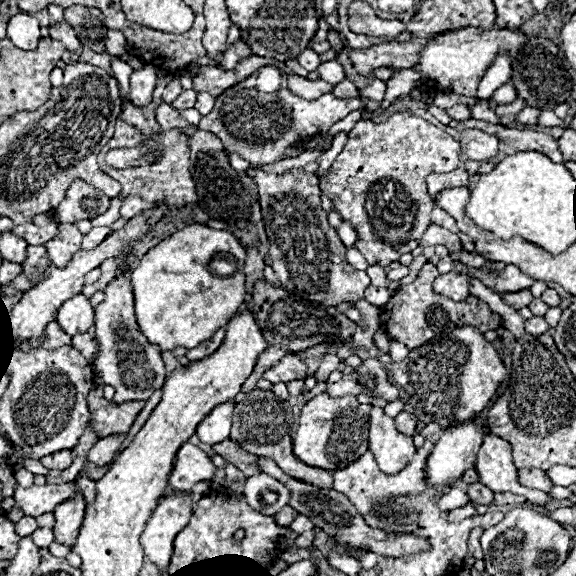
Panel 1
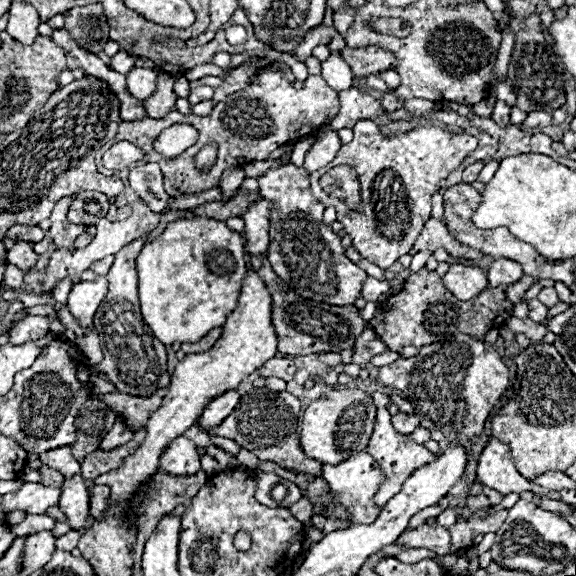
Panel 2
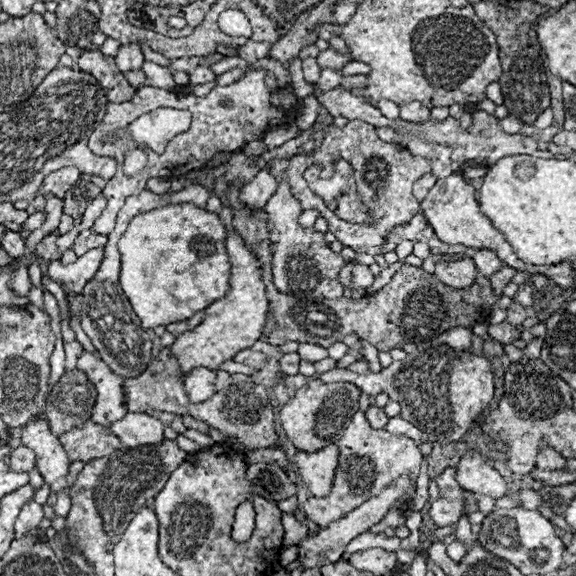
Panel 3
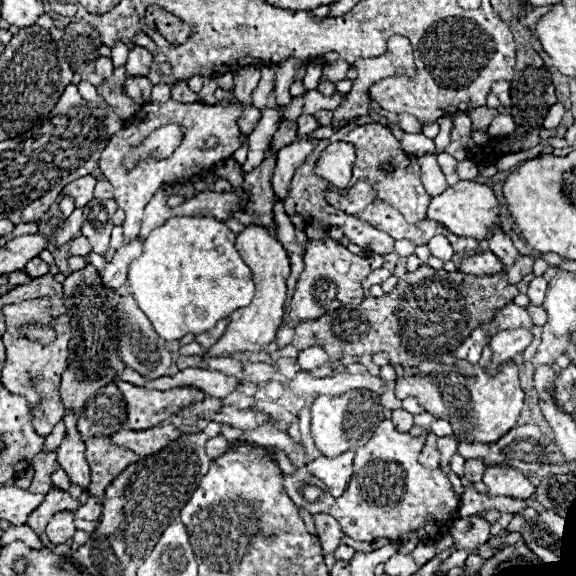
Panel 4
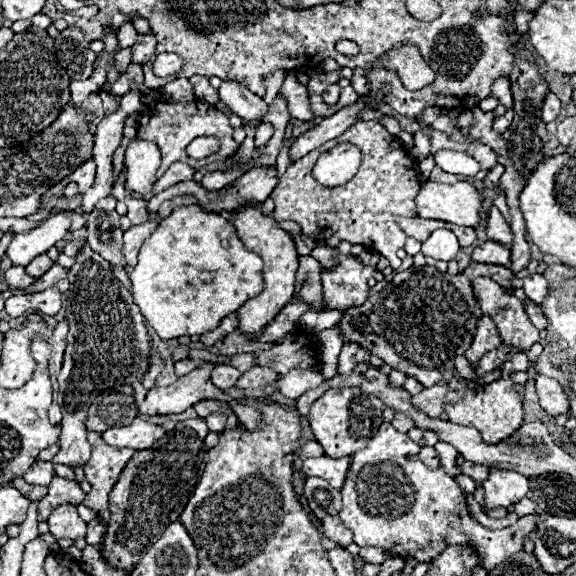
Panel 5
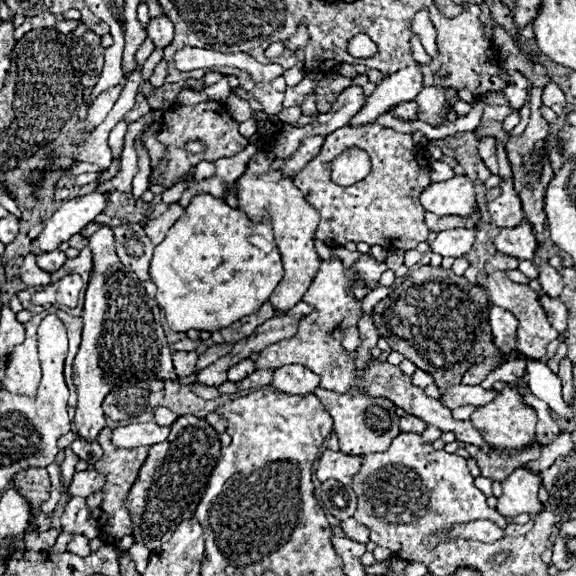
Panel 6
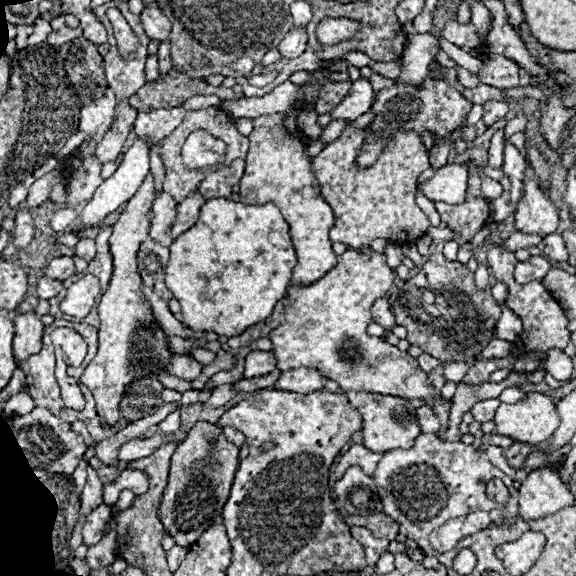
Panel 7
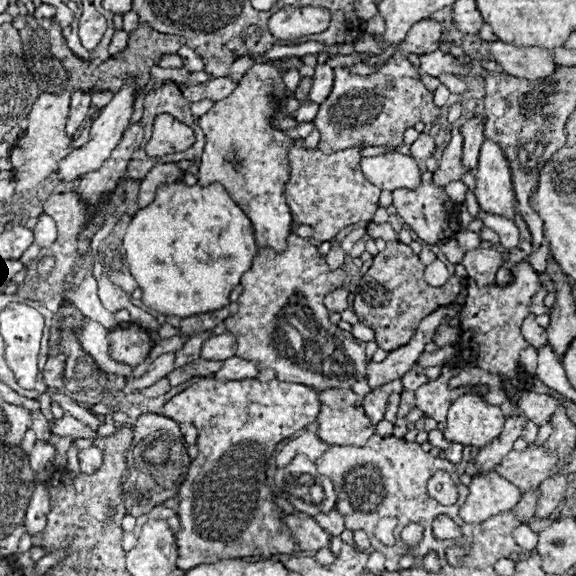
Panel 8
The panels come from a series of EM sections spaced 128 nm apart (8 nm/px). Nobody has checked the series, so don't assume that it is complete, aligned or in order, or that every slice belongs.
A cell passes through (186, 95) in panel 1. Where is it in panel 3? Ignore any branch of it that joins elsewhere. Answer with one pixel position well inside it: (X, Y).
(203, 74)

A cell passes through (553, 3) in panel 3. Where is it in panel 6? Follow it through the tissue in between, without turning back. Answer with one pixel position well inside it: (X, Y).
(526, 11)

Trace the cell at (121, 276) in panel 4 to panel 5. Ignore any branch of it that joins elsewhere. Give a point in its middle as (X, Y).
(133, 239)

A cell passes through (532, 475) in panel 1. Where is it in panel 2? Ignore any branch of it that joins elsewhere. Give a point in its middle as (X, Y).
(552, 481)

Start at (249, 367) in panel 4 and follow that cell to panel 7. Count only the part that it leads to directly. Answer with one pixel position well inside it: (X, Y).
(256, 384)

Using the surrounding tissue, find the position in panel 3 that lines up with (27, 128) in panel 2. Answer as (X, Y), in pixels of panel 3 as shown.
(16, 109)

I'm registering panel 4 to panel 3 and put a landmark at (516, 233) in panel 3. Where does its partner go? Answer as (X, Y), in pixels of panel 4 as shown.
(531, 233)

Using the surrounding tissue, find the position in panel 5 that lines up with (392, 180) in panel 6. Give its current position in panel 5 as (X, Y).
(378, 181)

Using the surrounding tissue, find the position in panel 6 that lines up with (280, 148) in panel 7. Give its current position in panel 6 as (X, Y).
(276, 146)

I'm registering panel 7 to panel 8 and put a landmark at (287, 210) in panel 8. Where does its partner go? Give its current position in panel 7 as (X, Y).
(331, 220)

